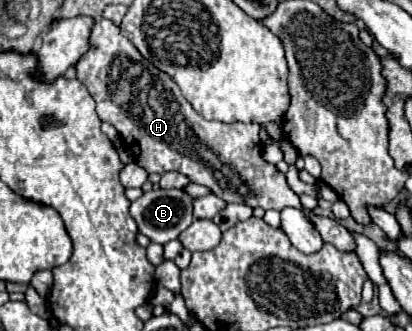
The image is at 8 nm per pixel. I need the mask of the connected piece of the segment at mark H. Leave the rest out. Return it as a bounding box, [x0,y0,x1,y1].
[76,19,356,253]

